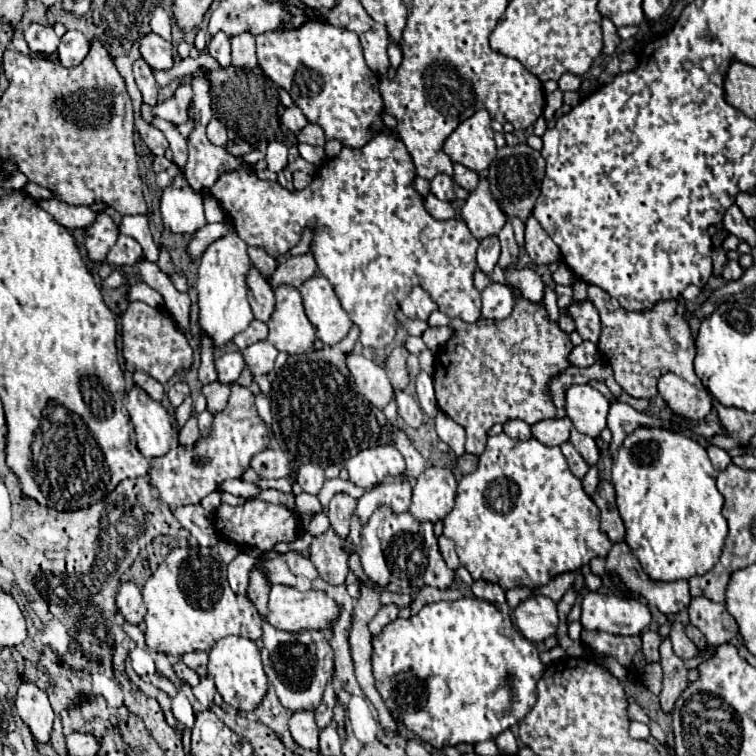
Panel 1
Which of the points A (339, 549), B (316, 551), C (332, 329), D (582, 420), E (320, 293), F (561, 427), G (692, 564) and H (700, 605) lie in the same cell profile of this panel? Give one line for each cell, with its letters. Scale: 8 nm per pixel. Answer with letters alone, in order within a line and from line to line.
A B
C E
D
F
G
H

